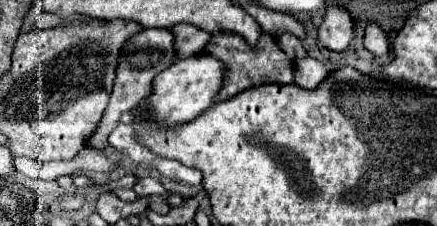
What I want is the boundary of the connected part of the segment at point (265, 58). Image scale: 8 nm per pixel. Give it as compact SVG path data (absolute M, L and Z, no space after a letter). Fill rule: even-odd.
M214 35L212 41L206 47L206 53L220 59L228 67L224 87L222 87L216 101L226 101L226 99L234 97L236 93L240 93L244 89L250 89L254 85L264 85L264 83L290 85L290 83L294 83L294 77L292 77L294 63L284 55L284 51L278 47L276 39L270 37L270 35L264 35L256 47L250 47L238 35Z

